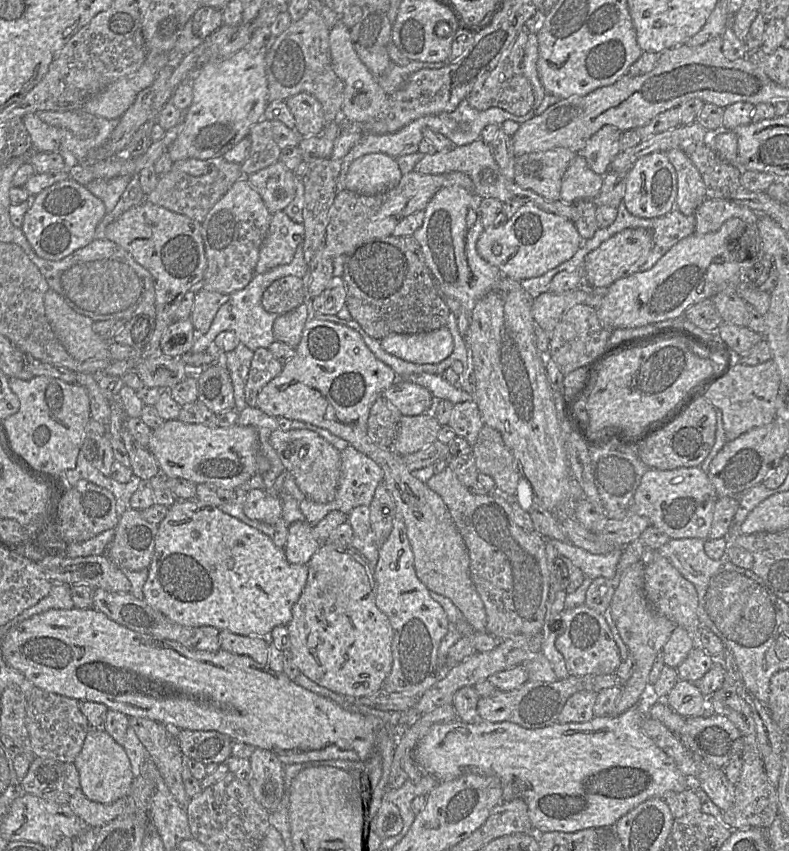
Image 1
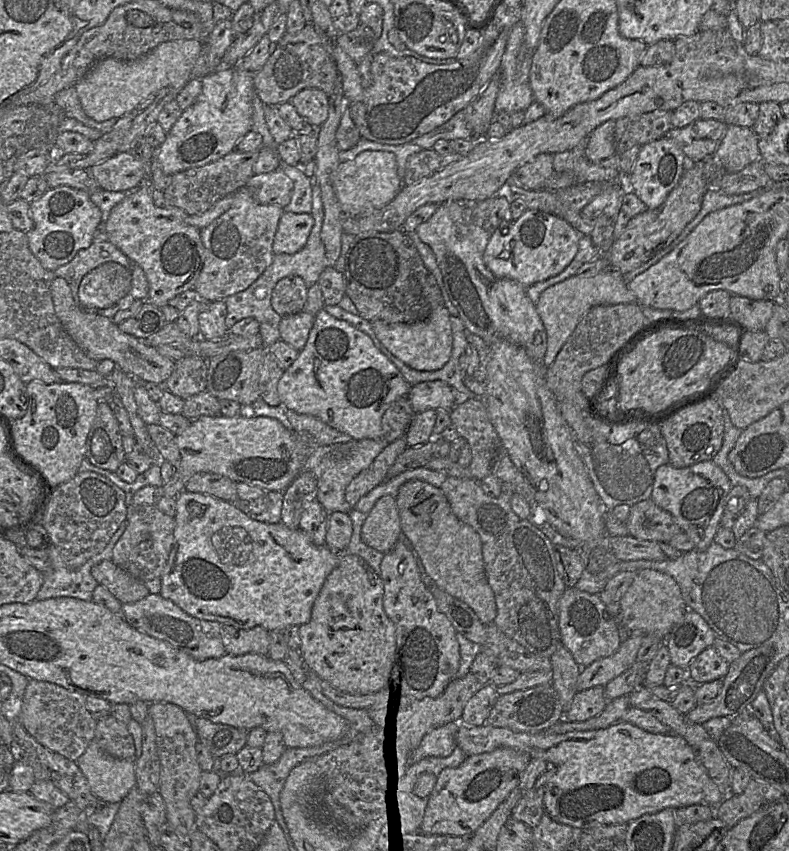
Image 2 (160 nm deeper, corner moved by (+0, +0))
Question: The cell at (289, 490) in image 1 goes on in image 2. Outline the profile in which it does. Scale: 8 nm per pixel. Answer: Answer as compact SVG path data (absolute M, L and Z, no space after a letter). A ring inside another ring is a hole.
M362 440L355 443L354 448L345 456L335 458L333 450L338 446L319 446L304 465L304 471L312 471L318 479L316 500L330 514L334 512L347 513L354 509L346 501L345 492L350 482L362 471L366 470L389 443L383 440Z

